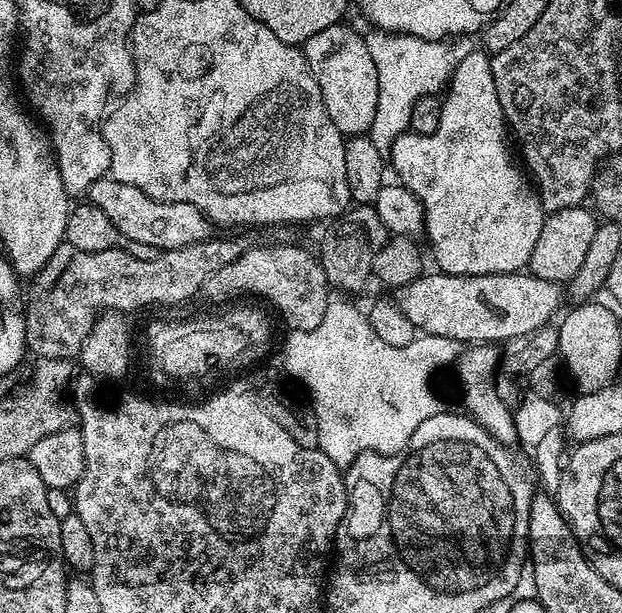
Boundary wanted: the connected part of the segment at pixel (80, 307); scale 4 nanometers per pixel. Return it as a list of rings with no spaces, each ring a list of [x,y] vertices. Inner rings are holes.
[[[225,235],[229,236],[223,237],[222,240],[210,238],[203,242],[195,242],[191,246],[166,248],[160,254],[154,254],[150,260],[135,258],[124,247],[88,252],[75,250],[75,246],[61,243],[55,254],[51,254],[43,270],[39,270],[37,275],[32,277],[30,284],[33,285],[30,286],[29,296],[27,292],[27,299],[23,304],[26,349],[37,358],[73,360],[80,357],[83,342],[101,313],[132,314],[136,308],[145,308],[148,304],[181,304],[184,300],[191,299],[196,292],[198,295],[204,289],[207,278],[215,274],[215,270],[223,270],[223,266],[235,262],[235,258],[242,256],[251,246],[251,240],[245,236]]]

